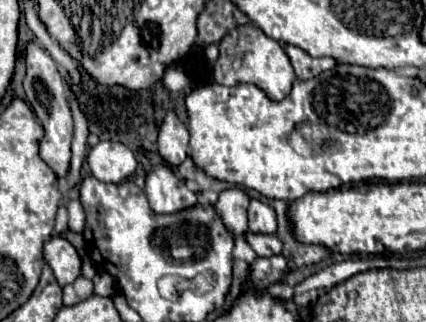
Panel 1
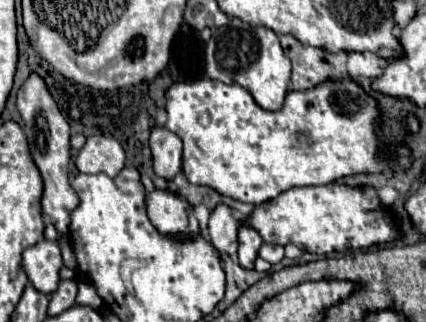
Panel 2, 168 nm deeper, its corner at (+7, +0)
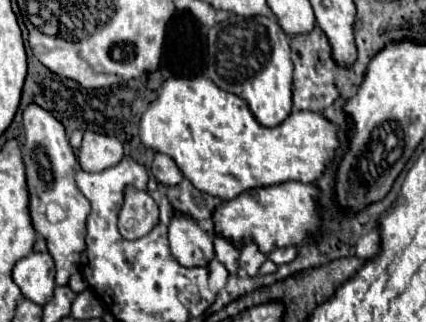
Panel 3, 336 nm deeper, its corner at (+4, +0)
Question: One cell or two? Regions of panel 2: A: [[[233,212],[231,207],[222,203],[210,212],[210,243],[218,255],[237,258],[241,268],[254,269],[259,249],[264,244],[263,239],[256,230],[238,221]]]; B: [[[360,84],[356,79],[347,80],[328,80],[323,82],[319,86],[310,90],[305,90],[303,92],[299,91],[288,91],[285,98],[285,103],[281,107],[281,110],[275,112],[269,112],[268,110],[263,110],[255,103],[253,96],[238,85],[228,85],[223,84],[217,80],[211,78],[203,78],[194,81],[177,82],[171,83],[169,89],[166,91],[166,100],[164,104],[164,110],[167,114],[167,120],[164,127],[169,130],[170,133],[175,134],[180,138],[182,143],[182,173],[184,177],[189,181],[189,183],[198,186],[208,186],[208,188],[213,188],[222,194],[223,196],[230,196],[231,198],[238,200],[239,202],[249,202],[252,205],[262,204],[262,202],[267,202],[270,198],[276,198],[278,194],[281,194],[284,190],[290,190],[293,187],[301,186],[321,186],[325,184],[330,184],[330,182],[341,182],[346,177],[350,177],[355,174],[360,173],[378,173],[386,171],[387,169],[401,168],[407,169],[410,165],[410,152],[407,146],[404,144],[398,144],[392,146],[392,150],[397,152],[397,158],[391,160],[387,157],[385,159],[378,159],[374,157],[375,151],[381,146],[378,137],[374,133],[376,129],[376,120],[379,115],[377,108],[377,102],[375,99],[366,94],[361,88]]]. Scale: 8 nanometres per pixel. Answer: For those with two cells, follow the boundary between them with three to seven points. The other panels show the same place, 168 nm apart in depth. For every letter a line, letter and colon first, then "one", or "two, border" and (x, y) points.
A: two, border (240, 222), (237, 231), (237, 257)
B: one

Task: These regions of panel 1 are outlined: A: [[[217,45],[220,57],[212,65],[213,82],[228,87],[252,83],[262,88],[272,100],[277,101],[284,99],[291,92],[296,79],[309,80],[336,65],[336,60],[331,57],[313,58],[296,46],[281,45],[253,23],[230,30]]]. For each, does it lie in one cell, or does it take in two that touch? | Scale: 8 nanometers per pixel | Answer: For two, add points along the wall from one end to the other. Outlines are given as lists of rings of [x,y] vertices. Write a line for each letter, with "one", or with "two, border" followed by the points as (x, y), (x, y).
A: two, border (283, 45), (283, 52), (289, 59), (297, 78)

